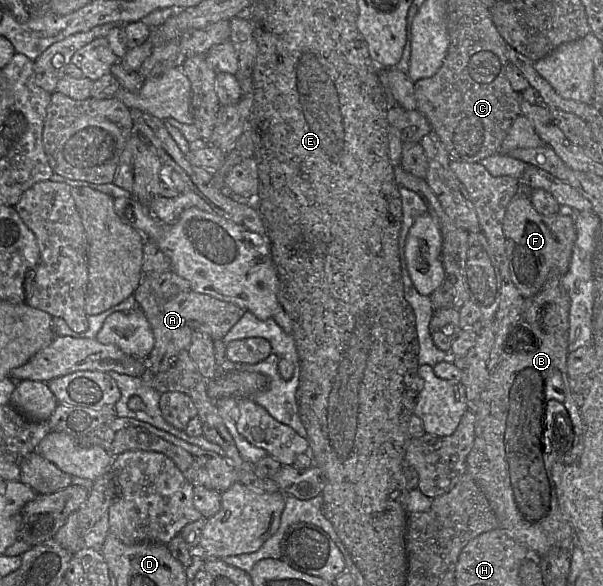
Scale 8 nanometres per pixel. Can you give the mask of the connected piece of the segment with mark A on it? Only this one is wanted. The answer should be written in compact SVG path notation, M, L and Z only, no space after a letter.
M146 283L139 284L134 293L136 306L141 309L150 323L154 346L145 358L146 371L156 375L176 365L182 352L189 352L193 333L208 335L213 341L222 341L226 334L243 317L245 310L193 291L183 291L168 299L161 299L149 291Z

